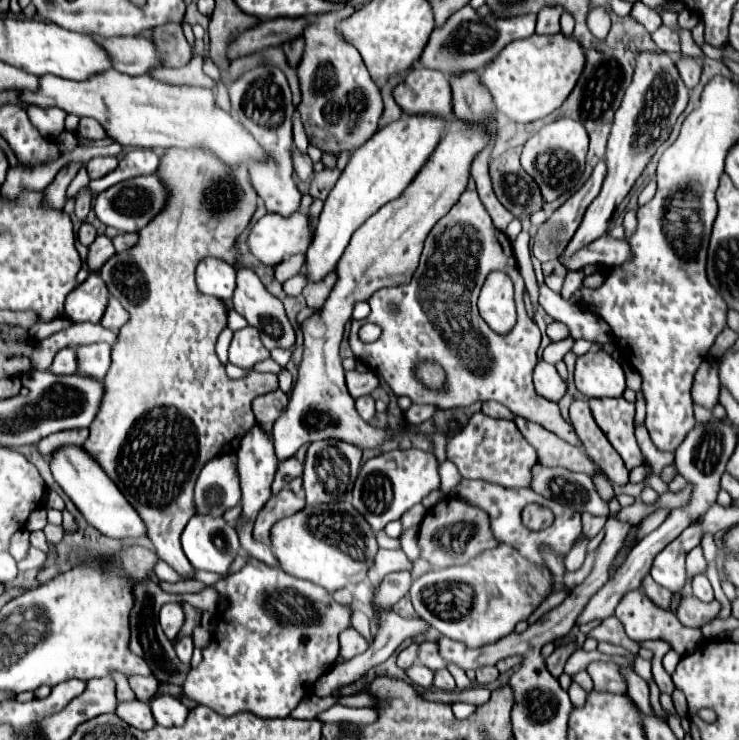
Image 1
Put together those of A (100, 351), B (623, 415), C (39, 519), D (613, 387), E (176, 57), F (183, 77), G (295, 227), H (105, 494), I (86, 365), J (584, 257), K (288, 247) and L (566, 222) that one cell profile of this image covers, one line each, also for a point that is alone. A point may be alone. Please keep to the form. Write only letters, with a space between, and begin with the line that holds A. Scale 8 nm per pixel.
A I
B
C
D
E
F
G K
H
J
L

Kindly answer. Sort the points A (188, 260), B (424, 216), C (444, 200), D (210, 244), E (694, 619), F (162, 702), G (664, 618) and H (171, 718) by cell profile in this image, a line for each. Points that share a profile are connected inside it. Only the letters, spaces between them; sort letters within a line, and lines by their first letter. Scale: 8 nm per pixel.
A D
B C
E
F H
G

